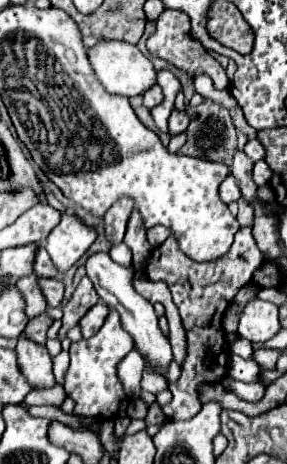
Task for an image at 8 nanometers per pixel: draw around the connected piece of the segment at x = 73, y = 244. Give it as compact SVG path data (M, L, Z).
M42 182L48 204L61 212L60 224L46 238L46 250L58 270L64 274L96 240L96 230L88 228L80 218L68 216L65 207L55 198L50 189Z

